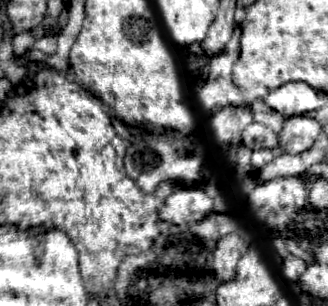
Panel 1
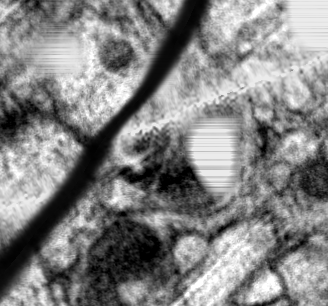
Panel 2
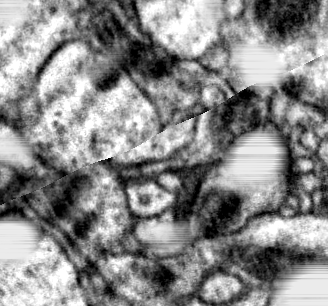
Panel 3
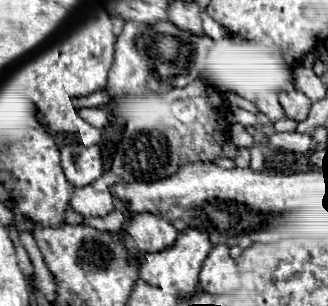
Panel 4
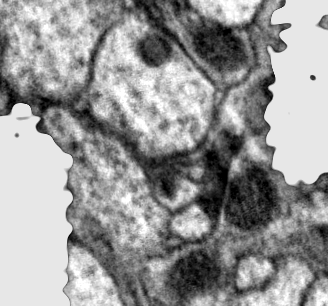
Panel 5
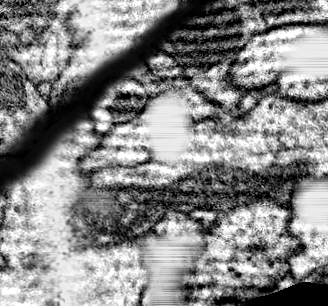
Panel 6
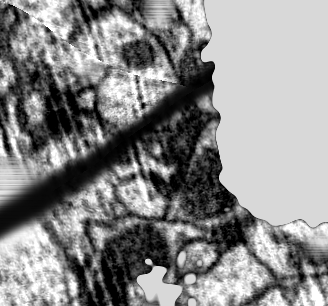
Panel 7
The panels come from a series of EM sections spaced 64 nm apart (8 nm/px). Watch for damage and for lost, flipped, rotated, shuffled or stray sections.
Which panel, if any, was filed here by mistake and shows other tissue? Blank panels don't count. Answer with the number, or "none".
6

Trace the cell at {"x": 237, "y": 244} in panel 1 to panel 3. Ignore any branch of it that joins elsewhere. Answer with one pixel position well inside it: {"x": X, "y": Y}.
{"x": 223, "y": 289}

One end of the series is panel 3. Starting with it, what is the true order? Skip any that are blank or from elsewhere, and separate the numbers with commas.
3, 4, 5, 7, 2, 1

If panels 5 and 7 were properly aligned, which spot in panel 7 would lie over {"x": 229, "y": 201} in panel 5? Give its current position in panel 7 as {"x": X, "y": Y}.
{"x": 188, "y": 189}

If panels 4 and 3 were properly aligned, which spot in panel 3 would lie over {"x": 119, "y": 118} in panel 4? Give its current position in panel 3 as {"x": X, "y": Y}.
{"x": 191, "y": 179}

